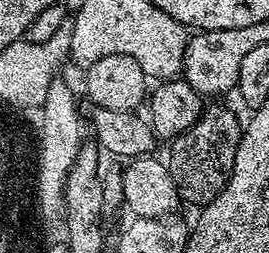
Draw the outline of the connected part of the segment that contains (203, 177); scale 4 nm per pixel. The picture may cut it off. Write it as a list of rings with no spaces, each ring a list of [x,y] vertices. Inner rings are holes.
[[[208,105],[193,124],[193,128],[189,128],[184,134],[178,134],[176,138],[170,139],[171,155],[166,155],[165,161],[168,172],[173,176],[173,184],[184,203],[192,202],[195,208],[202,208],[208,206],[221,193],[233,172],[233,160],[237,160],[237,148],[242,135],[241,118],[239,122],[238,116],[223,106]]]

